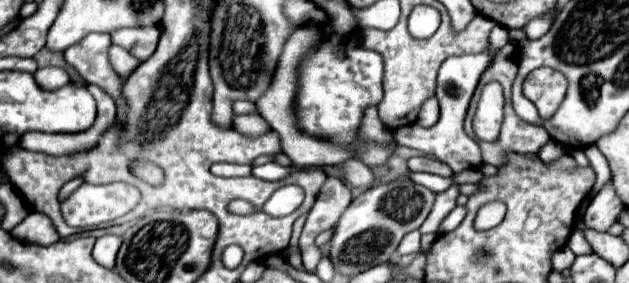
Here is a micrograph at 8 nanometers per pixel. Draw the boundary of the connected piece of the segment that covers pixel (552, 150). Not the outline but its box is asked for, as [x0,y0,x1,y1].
[540,142,566,164]

